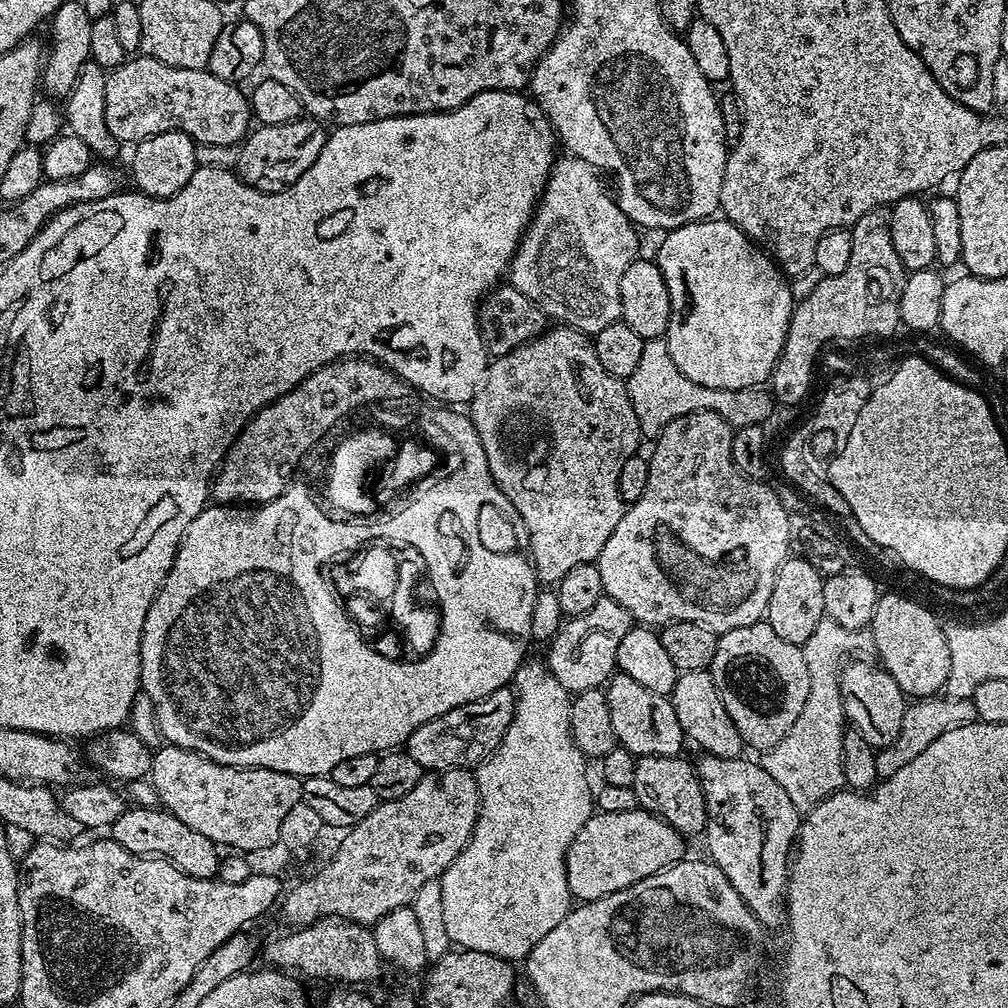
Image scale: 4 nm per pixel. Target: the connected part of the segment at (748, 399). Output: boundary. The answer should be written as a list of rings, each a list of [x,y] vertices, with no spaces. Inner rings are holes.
[[[664,338],[644,341],[642,358],[639,359],[634,374],[628,376],[626,387],[639,431],[649,438],[659,436],[661,430],[674,418],[691,412],[717,412],[733,429],[751,424],[763,425],[764,419],[772,412],[772,404],[774,405],[773,397],[759,387],[726,390],[695,384],[678,370],[674,358],[670,358],[668,341]]]

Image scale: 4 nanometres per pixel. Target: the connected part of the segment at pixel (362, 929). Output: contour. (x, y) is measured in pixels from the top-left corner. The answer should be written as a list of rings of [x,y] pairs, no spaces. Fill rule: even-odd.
[[[321,918],[316,921],[315,924],[305,924],[303,926],[297,927],[295,930],[288,930],[292,932],[288,932],[285,936],[280,936],[277,940],[272,940],[268,945],[263,945],[262,948],[262,956],[264,954],[265,958],[268,960],[267,963],[271,965],[273,969],[283,970],[288,974],[300,974],[296,972],[302,972],[306,976],[317,976],[318,979],[324,980],[345,980],[345,985],[348,986],[364,986],[360,984],[372,984],[376,979],[379,978],[380,975],[383,974],[384,968],[386,969],[385,961],[381,960],[380,955],[378,954],[378,950],[376,949],[376,943],[374,942],[374,938],[372,937],[371,927],[365,926],[363,924],[355,924],[354,922],[350,922],[349,920],[337,920],[335,918]]]

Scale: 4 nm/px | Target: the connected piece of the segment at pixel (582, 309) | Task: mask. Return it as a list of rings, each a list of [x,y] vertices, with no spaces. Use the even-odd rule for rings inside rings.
[[[568,154],[565,157],[565,160],[557,159],[552,165],[552,175],[548,177],[532,219],[520,237],[520,245],[516,247],[506,276],[512,287],[526,294],[526,298],[535,302],[541,312],[551,319],[553,316],[556,319],[553,321],[563,322],[567,327],[585,334],[595,334],[621,319],[622,274],[626,266],[638,259],[636,247],[640,240],[636,237],[637,229],[624,215],[620,205],[609,193],[608,196],[604,193],[601,173],[578,156]]]

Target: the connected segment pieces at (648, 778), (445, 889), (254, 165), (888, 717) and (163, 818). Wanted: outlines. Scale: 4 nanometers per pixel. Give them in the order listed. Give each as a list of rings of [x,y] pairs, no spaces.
[[[641,756],[635,761],[631,789],[636,803],[646,812],[660,816],[685,838],[703,833],[706,822],[706,806],[693,765],[680,756]]]
[[[525,659],[514,677],[514,695],[516,698],[516,708],[513,710],[512,721],[506,730],[500,744],[488,753],[486,759],[475,769],[476,786],[480,791],[480,812],[476,815],[476,825],[469,835],[464,849],[457,854],[450,866],[444,871],[444,875],[438,881],[440,887],[440,920],[444,923],[444,932],[453,940],[457,949],[478,950],[482,954],[494,954],[498,958],[509,962],[523,961],[566,918],[570,910],[570,893],[568,891],[568,879],[564,870],[564,853],[568,850],[568,843],[576,837],[578,830],[594,814],[594,792],[588,789],[588,772],[584,769],[586,757],[574,741],[572,733],[568,731],[568,709],[570,707],[570,694],[560,685],[558,678],[549,670],[547,663],[543,659]]]
[[[301,118],[282,126],[265,124],[249,131],[238,148],[235,171],[251,188],[279,190],[298,182],[310,166],[322,154],[322,146],[328,141],[328,132],[321,121]]]
[[[849,659],[838,672],[842,712],[847,723],[849,720],[848,724],[869,747],[879,750],[898,734],[906,707],[906,697],[898,682],[894,682],[894,678],[890,678],[890,674],[885,672],[883,667],[874,668],[864,660],[851,660]]]
[[[125,807],[124,813],[112,823],[110,839],[118,842],[126,850],[139,856],[155,856],[168,860],[194,878],[213,879],[220,871],[221,853],[206,834],[198,834],[198,830],[190,830],[186,822],[182,822],[173,812],[163,807],[141,808]]]

